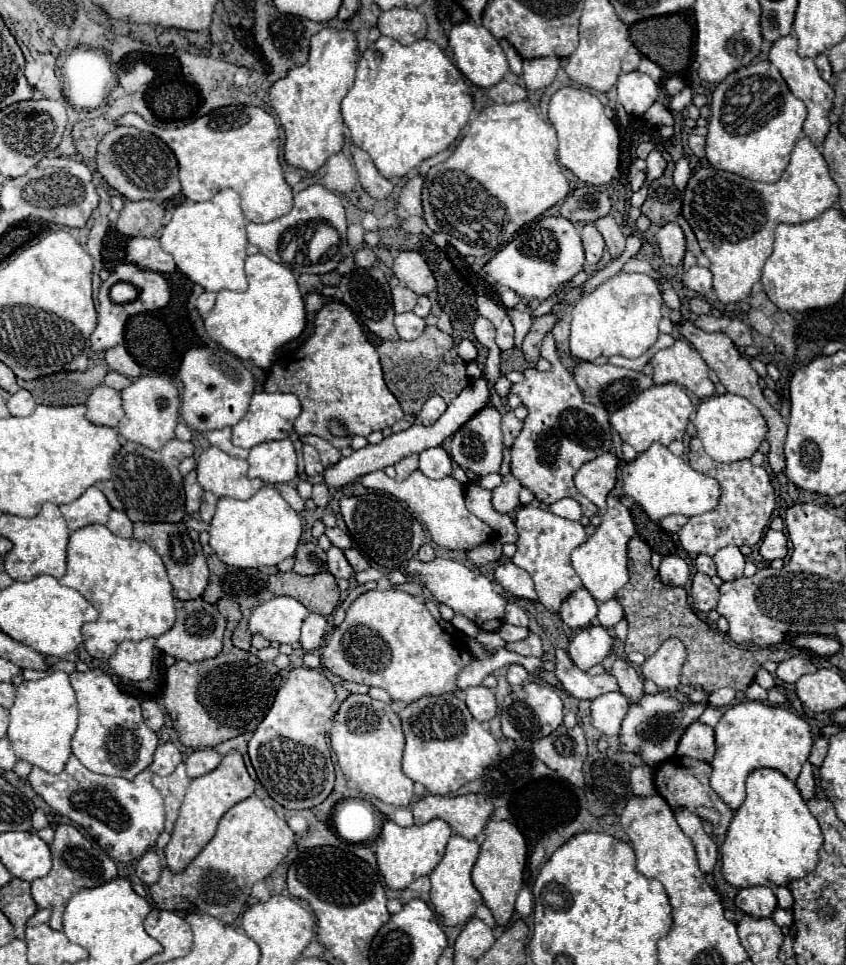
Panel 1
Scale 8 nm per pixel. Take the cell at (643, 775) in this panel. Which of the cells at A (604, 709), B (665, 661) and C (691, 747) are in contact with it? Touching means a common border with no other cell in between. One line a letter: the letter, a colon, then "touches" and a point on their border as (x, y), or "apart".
A: apart
B: apart
C: apart

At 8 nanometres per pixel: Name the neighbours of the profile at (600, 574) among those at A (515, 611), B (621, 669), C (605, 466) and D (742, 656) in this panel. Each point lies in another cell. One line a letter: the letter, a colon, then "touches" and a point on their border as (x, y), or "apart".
A: apart
B: apart
C: touches (606, 503)
D: touches (627, 567)

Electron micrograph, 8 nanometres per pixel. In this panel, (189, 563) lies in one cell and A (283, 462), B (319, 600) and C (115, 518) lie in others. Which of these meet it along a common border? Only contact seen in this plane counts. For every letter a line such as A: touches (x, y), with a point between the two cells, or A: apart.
A: apart
B: touches (208, 577)
C: touches (132, 529)

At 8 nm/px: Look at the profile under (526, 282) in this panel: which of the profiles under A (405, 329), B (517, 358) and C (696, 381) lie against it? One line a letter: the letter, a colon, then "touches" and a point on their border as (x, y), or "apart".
A: apart
B: apart
C: apart

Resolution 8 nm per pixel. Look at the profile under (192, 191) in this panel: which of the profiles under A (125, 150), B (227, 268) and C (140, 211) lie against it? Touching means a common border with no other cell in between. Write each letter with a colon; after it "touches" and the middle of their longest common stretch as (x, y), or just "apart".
A: touches (163, 141)
B: touches (236, 192)
C: apart

